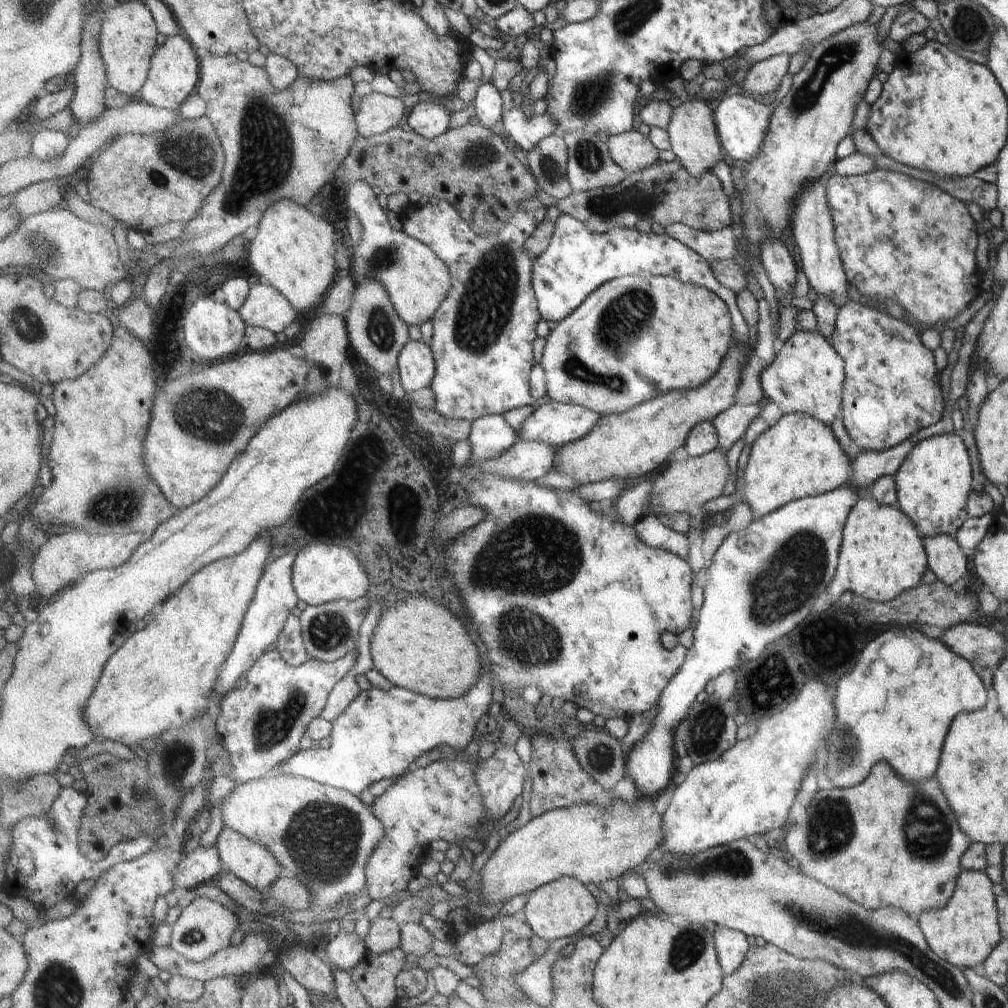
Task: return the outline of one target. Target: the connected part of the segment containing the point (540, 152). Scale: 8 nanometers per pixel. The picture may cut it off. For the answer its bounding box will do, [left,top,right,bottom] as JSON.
[529,135,575,199]

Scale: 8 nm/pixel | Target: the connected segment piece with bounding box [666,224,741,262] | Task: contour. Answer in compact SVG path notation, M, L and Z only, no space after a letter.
M674 224L666 230L669 236L700 253L706 261L735 261L735 257L741 254L740 244L737 244L732 228L704 233L686 224Z

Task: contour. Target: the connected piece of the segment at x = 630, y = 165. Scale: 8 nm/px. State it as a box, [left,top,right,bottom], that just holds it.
[608,132,660,174]

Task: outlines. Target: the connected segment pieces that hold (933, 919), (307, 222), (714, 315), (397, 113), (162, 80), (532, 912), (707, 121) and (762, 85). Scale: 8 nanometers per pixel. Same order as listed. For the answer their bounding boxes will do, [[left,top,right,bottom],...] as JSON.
[[917,843,1004,967],[249,200,339,310],[542,275,732,417],[357,92,407,137],[140,35,200,111],[525,875,601,942],[668,97,722,177],[743,53,790,97]]

